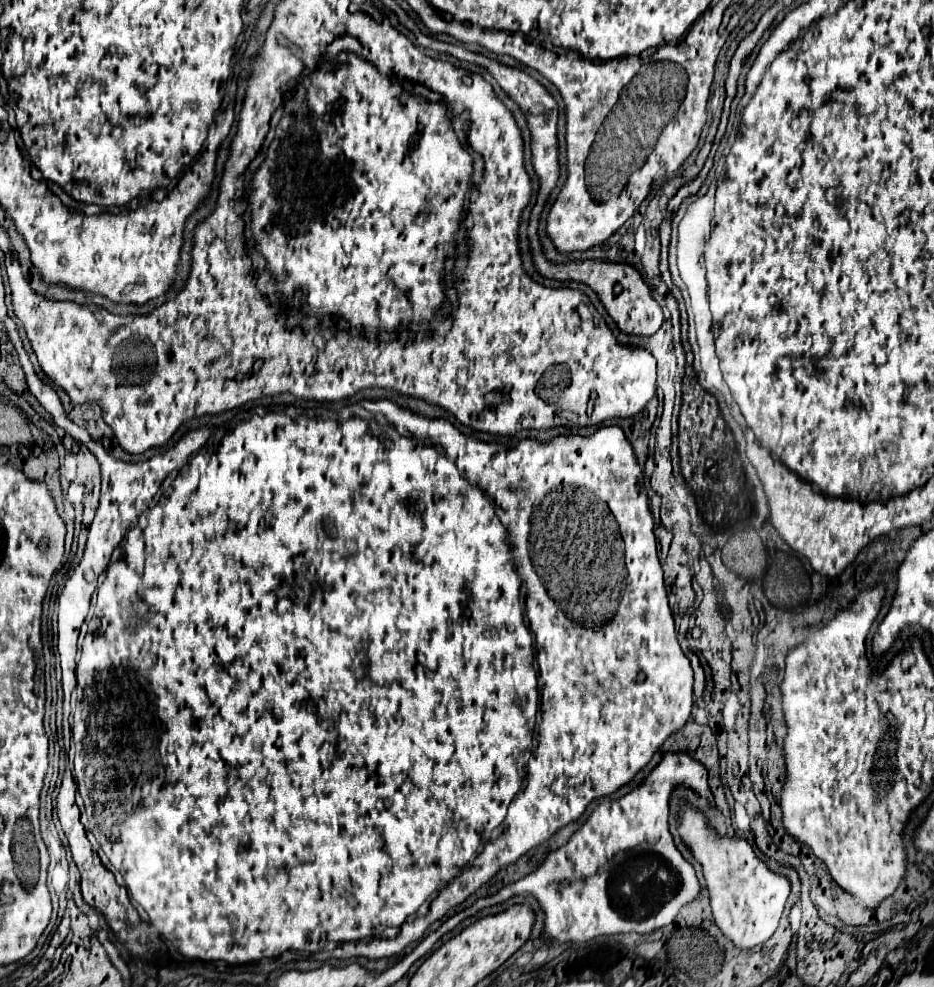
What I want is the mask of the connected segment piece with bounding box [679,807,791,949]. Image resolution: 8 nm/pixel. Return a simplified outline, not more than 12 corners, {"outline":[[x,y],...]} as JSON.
{"outline":[[687,807],[679,833],[703,865],[717,927],[763,945],[791,895],[747,839]]}

